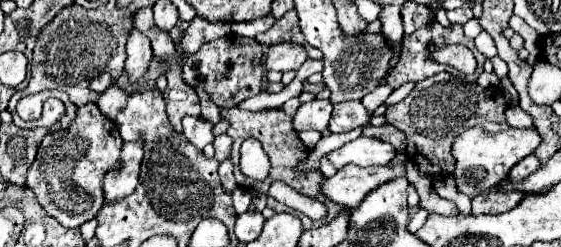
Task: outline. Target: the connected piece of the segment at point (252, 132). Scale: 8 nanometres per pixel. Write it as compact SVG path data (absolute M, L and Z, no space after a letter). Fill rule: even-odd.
M231 107L231 109L227 109L225 119L229 121L227 135L233 137L231 159L233 159L233 165L235 165L235 179L237 179L237 183L239 183L241 187L251 187L251 189L255 189L255 191L259 191L259 193L267 193L267 189L271 187L273 181L283 181L283 183L291 185L295 191L299 191L299 193L303 193L303 195L309 195L309 197L319 199L321 203L325 203L325 205L327 205L327 217L325 217L327 221L331 221L341 209L345 209L345 207L329 201L327 197L323 197L323 195L319 193L319 185L321 185L321 181L325 179L319 171L317 171L317 173L309 171L307 175L299 173L299 165L307 159L307 153L309 153L309 151L307 151L307 147L303 145L303 141L299 139L299 135L293 131L291 117L289 117L283 109L267 109L267 111L257 111L257 113L253 113L253 111L245 111L245 109L239 109L239 107ZM247 137L257 139L257 141L263 145L263 149L265 149L265 153L267 153L267 157L269 157L269 161L271 161L271 171L269 171L267 179L263 179L263 181L249 179L247 175L241 173L241 165L239 165L241 151L239 151L239 149L241 149L241 143L243 143Z

